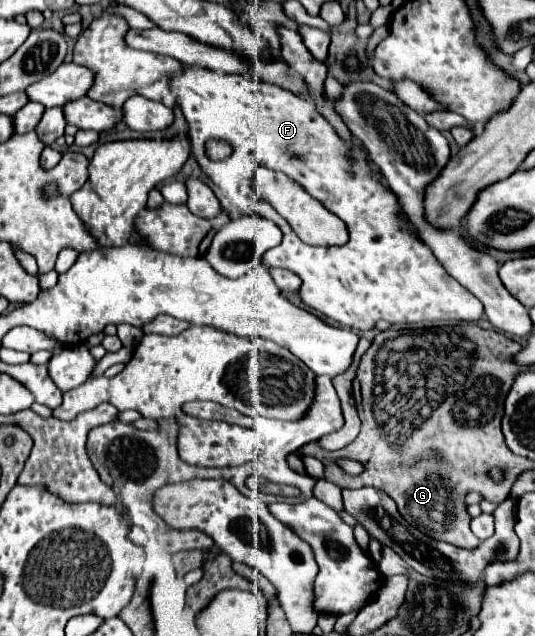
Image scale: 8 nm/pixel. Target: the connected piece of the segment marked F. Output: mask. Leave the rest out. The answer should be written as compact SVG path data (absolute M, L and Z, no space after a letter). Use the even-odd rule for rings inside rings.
M183 65L181 73L171 77L169 83L177 105L181 107L187 123L189 123L189 135L193 145L193 157L199 163L201 171L227 195L227 199L237 205L243 213L257 213L261 217L267 217L275 221L283 231L283 241L279 247L269 249L263 255L263 265L267 269L281 267L297 273L303 279L301 287L301 301L305 307L315 309L331 319L335 319L341 325L347 325L351 329L367 331L377 321L385 319L393 325L397 323L421 323L421 321L463 321L473 323L483 317L483 305L473 297L465 287L461 287L433 257L433 251L417 241L399 221L397 221L397 199L389 189L379 185L363 159L363 153L355 145L343 143L335 129L315 111L311 101L299 99L295 93L285 91L271 83L259 83L253 75L231 75L231 73L219 73L205 67L195 65ZM207 139L227 139L233 145L233 155L223 161L209 161L205 157L205 141ZM317 143L321 145L321 161L319 168L317 159L309 159L309 145ZM291 155L297 155L293 159ZM255 165L265 165L273 171L283 171L289 177L293 177L297 183L305 187L307 193L311 193L315 199L319 199L329 211L333 211L349 229L349 241L341 247L313 247L303 243L297 233L289 227L289 223L273 209L271 203L267 203L263 197L255 193L253 187L253 171Z

